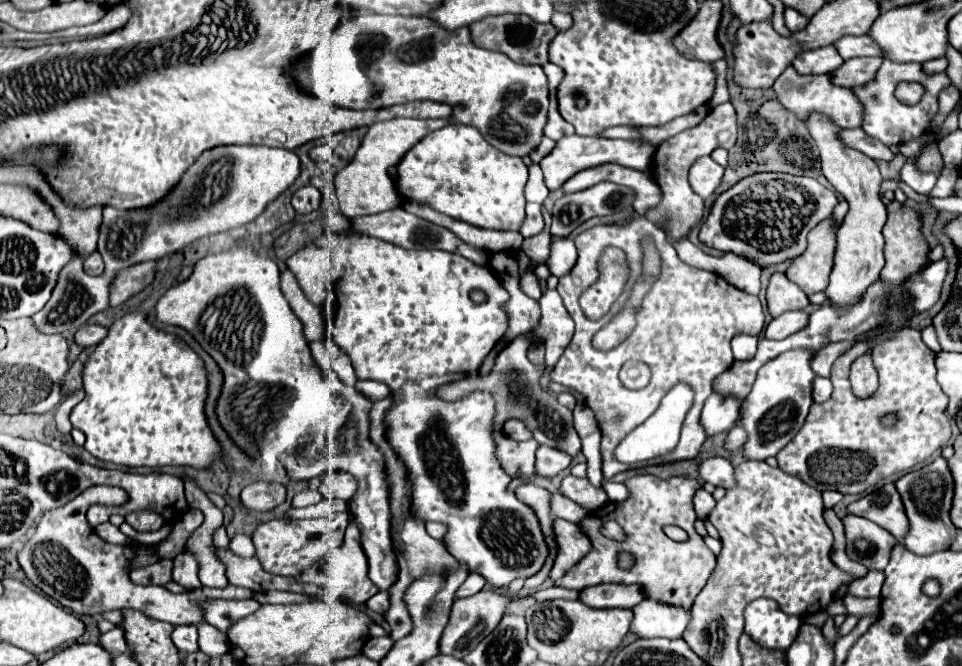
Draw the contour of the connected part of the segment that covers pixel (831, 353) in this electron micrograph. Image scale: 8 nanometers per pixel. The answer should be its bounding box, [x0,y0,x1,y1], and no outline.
[810,341,852,377]

